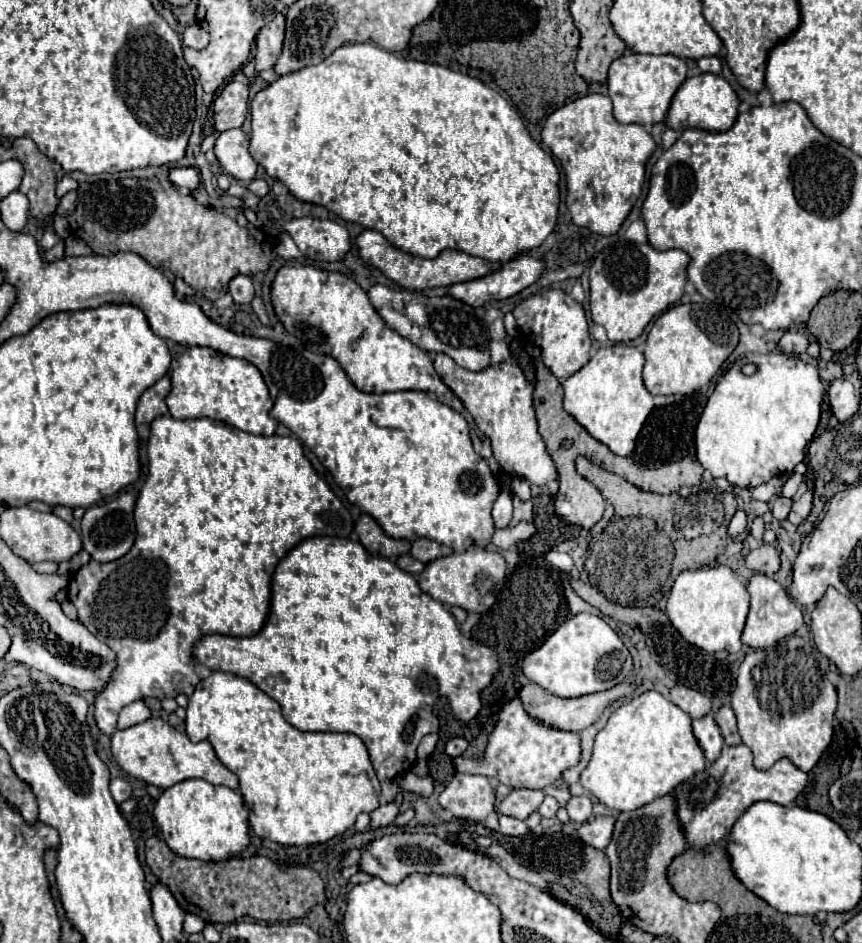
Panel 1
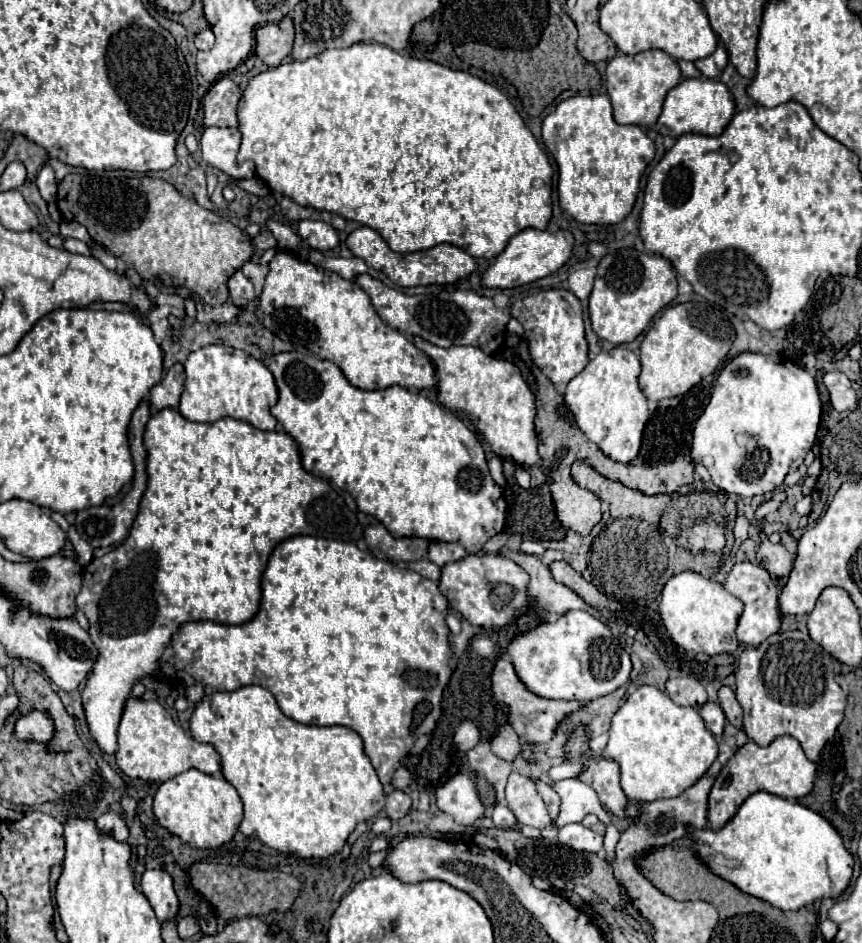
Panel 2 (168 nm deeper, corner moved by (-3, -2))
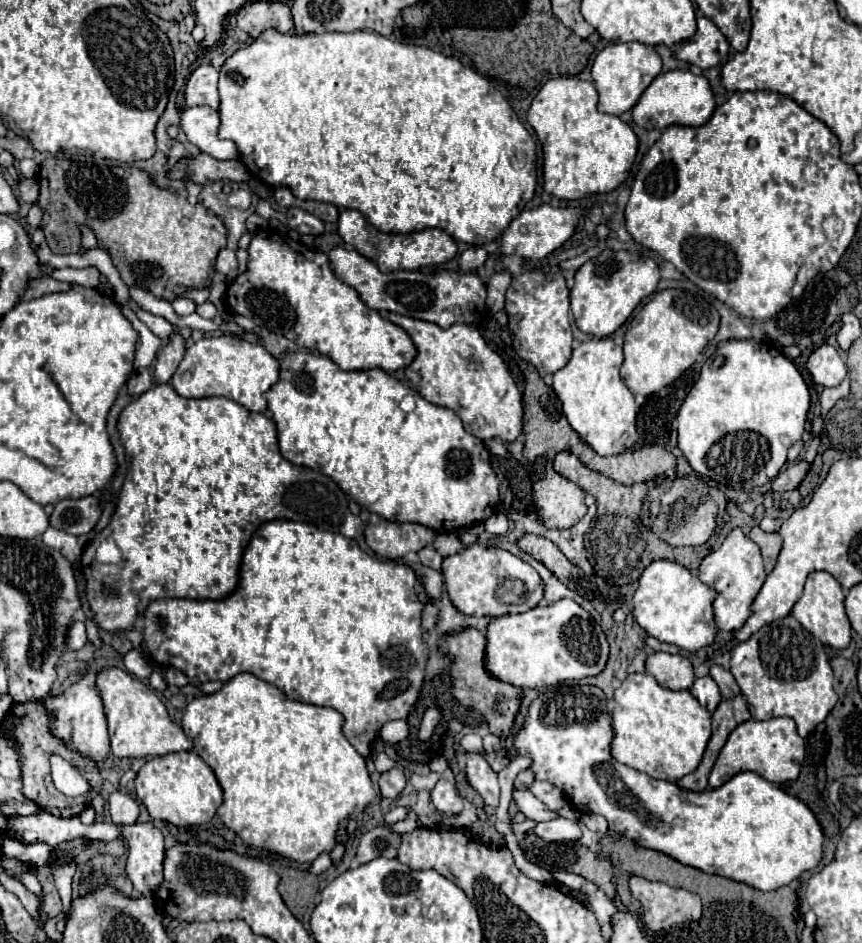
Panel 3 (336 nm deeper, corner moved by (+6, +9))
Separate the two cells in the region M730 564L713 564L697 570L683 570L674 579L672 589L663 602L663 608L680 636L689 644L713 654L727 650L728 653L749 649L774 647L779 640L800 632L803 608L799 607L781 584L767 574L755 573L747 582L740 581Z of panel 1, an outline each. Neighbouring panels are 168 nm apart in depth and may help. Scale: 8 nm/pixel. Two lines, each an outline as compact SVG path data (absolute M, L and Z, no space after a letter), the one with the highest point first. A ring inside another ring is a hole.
M713 564L697 570L683 570L674 579L672 589L663 602L663 608L680 636L689 644L713 654L727 650L728 653L737 653L744 650L741 642L742 631L749 611L749 594L745 590L745 583L734 574L730 564Z
M755 573L747 582L745 590L749 594L749 611L741 635L744 648L762 649L774 647L779 640L800 632L803 608L799 607L781 584L767 574Z

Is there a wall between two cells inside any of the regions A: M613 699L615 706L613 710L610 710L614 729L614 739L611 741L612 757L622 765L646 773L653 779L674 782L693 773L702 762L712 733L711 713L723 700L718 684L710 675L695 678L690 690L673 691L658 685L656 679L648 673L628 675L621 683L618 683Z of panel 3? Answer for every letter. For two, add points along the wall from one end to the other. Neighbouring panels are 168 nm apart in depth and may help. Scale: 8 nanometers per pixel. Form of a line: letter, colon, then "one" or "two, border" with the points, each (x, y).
A: two, border (689, 690), (699, 702), (710, 713)

